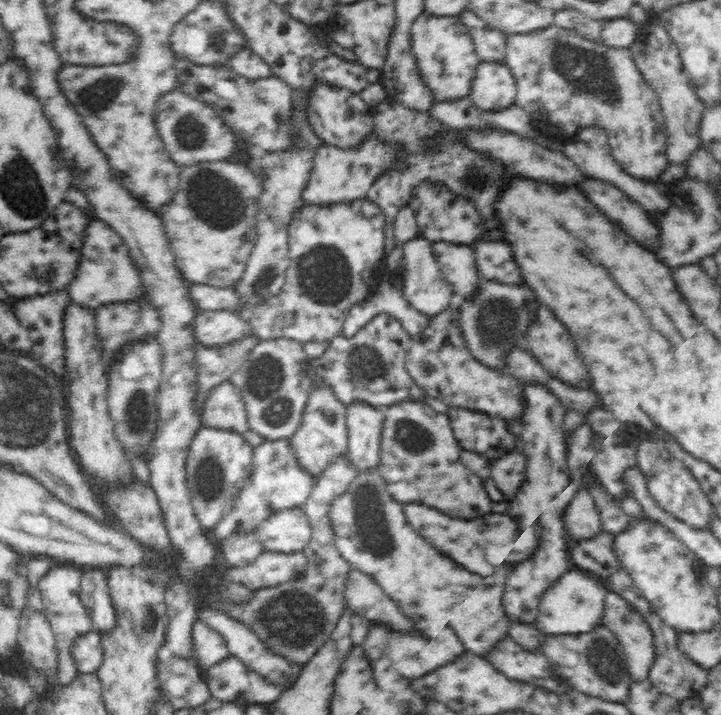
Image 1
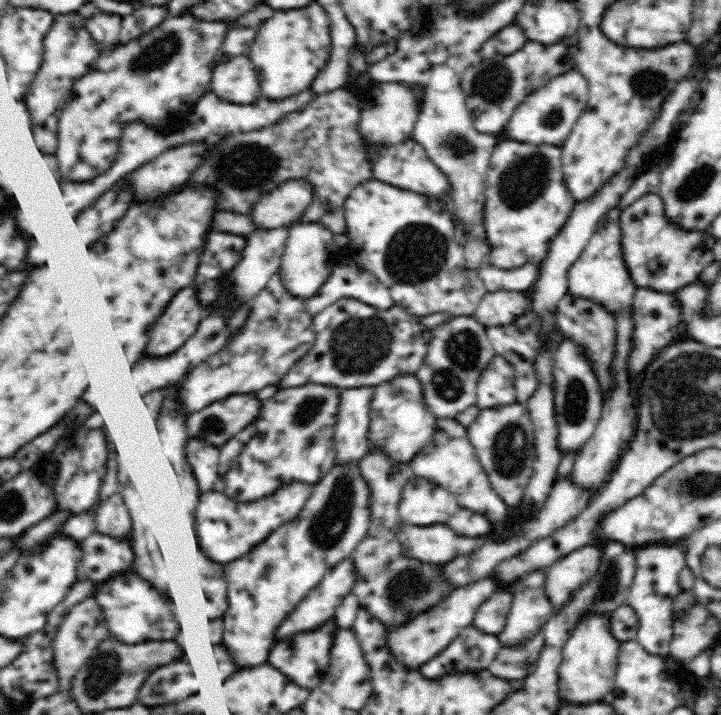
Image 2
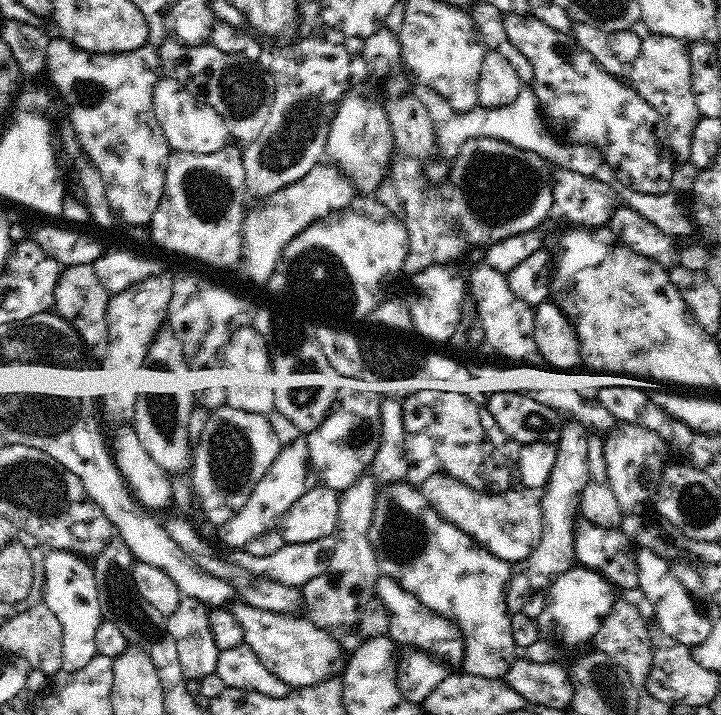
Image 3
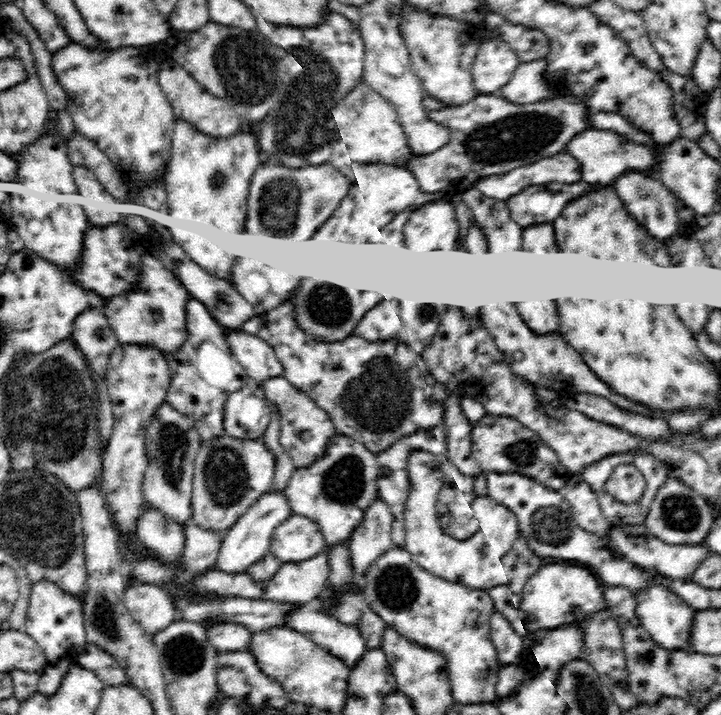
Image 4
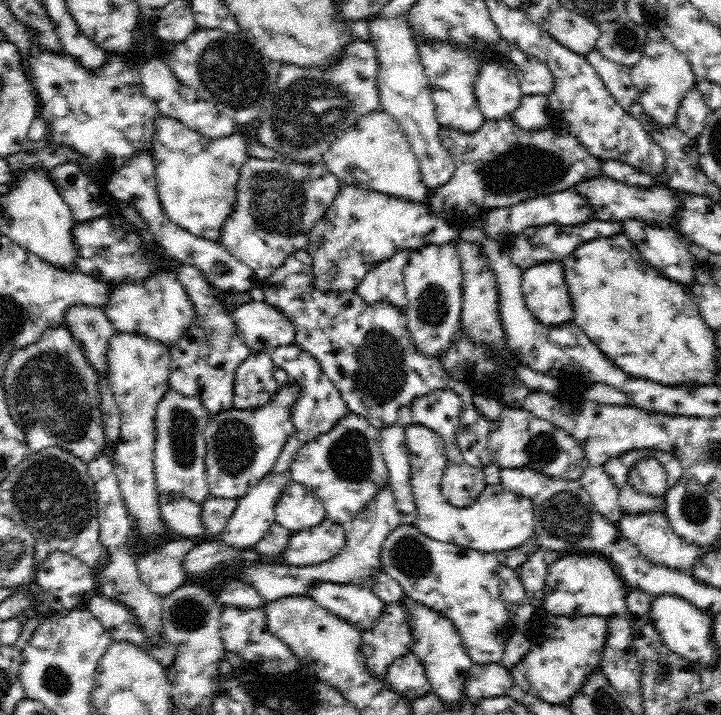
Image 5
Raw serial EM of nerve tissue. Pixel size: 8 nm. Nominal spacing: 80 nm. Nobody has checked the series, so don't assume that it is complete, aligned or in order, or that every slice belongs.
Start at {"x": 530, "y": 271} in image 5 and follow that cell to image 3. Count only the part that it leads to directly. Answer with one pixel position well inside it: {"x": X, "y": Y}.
{"x": 557, "y": 342}

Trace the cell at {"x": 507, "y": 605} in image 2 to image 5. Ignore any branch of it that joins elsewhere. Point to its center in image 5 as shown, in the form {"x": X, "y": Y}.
{"x": 237, "y": 595}

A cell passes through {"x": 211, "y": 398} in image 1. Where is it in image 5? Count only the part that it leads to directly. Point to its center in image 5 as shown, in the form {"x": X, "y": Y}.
{"x": 254, "y": 383}

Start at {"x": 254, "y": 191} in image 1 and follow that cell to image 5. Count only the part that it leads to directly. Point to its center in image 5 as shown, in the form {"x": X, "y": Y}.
{"x": 197, "y": 175}

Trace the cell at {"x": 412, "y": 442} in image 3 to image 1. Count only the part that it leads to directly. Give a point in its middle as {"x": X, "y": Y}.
{"x": 420, "y": 461}

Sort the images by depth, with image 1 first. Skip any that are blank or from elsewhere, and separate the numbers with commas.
1, 2, 3, 4, 5

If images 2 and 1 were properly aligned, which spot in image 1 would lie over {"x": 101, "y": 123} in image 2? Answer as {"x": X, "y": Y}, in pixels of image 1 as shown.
{"x": 625, "y": 126}

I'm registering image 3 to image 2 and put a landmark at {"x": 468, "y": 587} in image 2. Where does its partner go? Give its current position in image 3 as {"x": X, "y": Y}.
{"x": 249, "y": 608}

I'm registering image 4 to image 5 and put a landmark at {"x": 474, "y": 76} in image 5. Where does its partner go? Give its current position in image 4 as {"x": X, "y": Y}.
{"x": 465, "y": 57}

